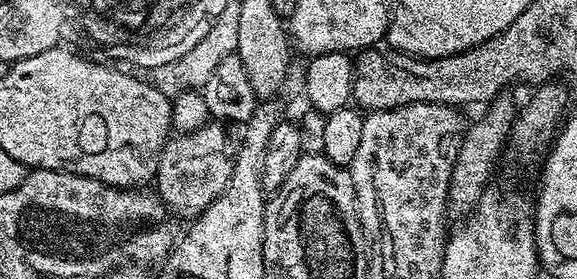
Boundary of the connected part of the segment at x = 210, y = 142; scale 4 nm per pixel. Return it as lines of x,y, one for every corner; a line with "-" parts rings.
208,122
192,132
172,135
159,151
153,188
176,217
199,216
221,195
225,186
229,186
235,165
236,145
233,140
231,144
223,128
226,127
222,123

